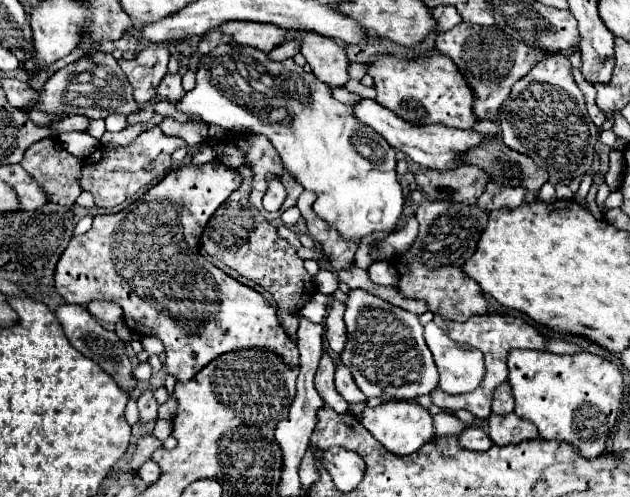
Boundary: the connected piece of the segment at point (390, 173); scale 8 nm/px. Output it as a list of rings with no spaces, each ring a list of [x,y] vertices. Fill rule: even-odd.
[[[234,42],[216,46],[216,50],[212,50],[206,58],[210,58],[202,60],[206,68],[198,68],[196,72],[196,88],[186,92],[182,98],[184,110],[178,108],[178,102],[174,104],[176,110],[200,116],[204,122],[222,126],[224,130],[244,132],[246,128],[248,132],[264,134],[280,154],[288,174],[292,174],[304,190],[312,190],[318,196],[312,206],[314,214],[330,228],[338,230],[342,238],[360,242],[374,232],[394,234],[398,230],[404,194],[396,176],[396,152],[370,126],[356,122],[350,106],[332,98],[328,84],[314,78],[314,74],[306,74],[294,60],[272,62],[264,52]]]

